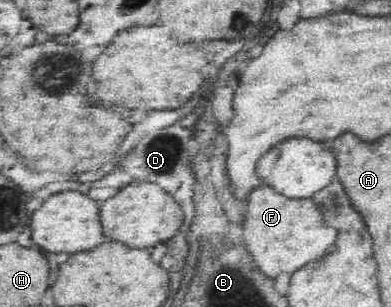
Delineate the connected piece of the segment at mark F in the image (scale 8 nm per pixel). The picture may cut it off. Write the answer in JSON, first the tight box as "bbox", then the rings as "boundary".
{"bbox":[243,185,337,278],"boundary":[[[259,185],[249,192],[243,220],[243,240],[261,272],[277,278],[283,272],[295,272],[311,260],[325,256],[329,246],[337,240],[337,230],[327,228],[323,216],[312,197],[289,199],[267,185]]]}

